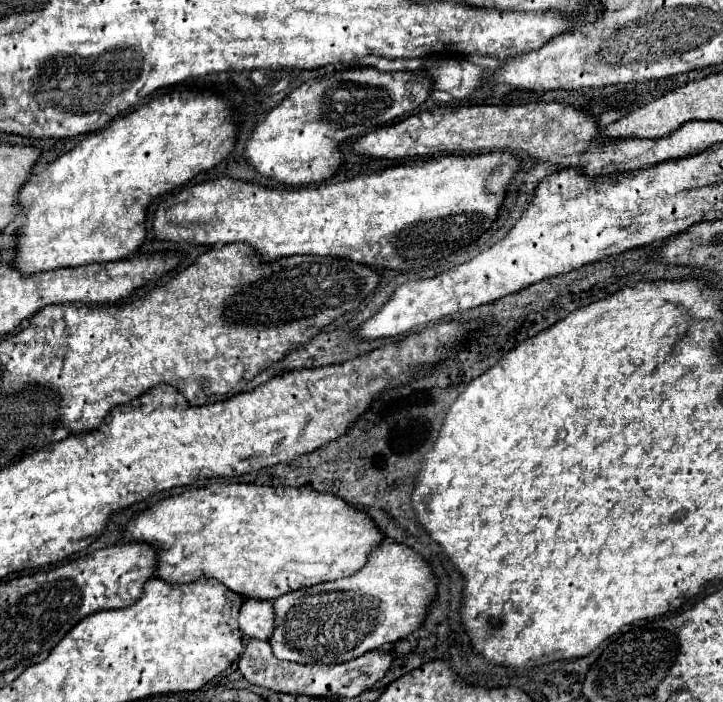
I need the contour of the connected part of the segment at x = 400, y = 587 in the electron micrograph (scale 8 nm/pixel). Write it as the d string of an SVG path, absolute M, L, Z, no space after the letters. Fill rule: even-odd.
M384 543L370 553L366 567L360 569L358 573L338 581L320 583L278 597L274 601L276 629L268 643L272 645L272 651L278 659L296 661L296 663L326 663L326 665L344 663L372 649L392 645L398 639L416 631L424 623L428 615L428 607L436 599L438 593L436 587L438 587L438 579L430 563L420 553L400 543Z

